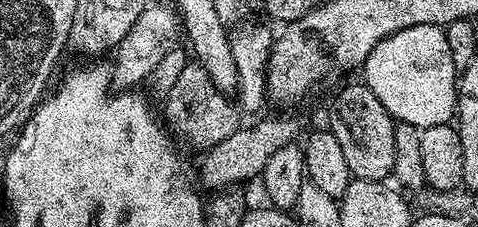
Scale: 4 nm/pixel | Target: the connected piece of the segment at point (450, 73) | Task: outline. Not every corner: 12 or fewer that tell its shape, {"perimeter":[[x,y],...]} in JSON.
{"perimeter":[[444,28],[388,36],[363,83],[394,121],[454,119],[459,73]]}

